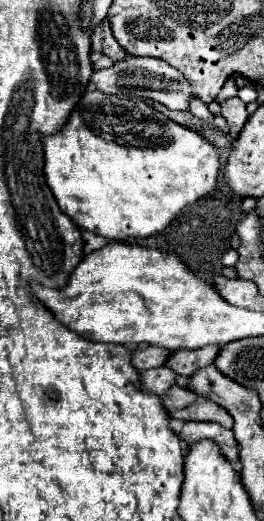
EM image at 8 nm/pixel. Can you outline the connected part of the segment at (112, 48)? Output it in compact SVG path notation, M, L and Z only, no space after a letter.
M107 18L103 20L103 30L105 30L105 40L103 40L103 54L107 54L109 58L113 58L115 62L117 62L117 60L123 60L123 58L127 58L127 52L125 52L125 50L119 46L119 42L113 38Z

